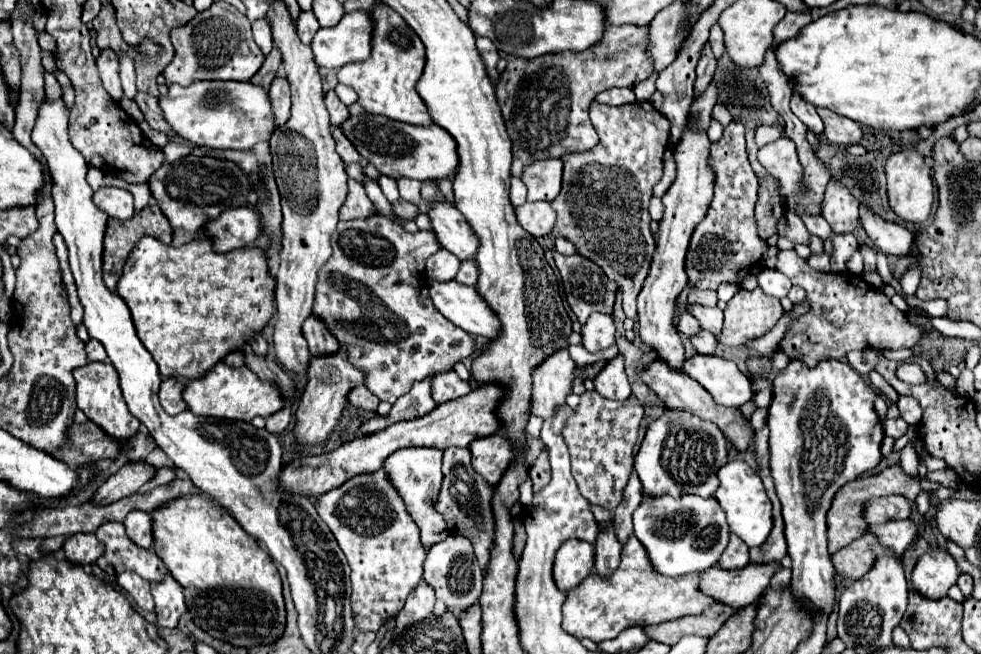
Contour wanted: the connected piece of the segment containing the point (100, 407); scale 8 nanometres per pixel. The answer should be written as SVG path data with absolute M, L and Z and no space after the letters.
M109 361L103 363L87 363L83 367L73 369L73 377L77 383L77 407L93 421L97 423L105 433L109 433L115 439L129 439L139 429L139 419L131 415L127 409L121 389L119 389L119 377L115 367Z

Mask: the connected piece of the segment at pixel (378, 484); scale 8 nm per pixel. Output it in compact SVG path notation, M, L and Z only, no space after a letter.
M383 469L367 475L357 475L349 481L345 481L339 489L333 489L319 497L319 503L315 505L321 519L327 523L331 533L335 535L341 551L345 553L349 565L351 565L351 607L355 615L355 623L359 631L379 631L387 619L397 615L407 595L419 585L421 573L423 573L423 561L425 561L425 549L419 541L419 527L413 523L413 519L407 515L401 497L395 493L393 485L387 481L387 475Z

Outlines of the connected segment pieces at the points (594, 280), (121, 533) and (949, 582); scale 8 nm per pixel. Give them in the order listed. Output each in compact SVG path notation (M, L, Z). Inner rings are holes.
M555 251L553 257L555 257L557 269L559 269L561 279L563 279L567 303L573 309L573 313L577 315L579 323L585 323L585 319L593 311L601 311L601 313L611 313L613 311L617 287L615 287L615 283L607 281L607 275L601 271L599 265L595 265L593 261L589 261L589 259L581 257L581 255L561 255L561 253Z
M103 523L95 531L95 537L105 545L105 553L97 561L97 565L109 577L115 577L123 571L133 571L147 581L161 581L167 573L167 567L163 565L163 561L159 561L159 557L153 551L135 545L127 537L123 523Z
M929 547L917 561L915 569L911 571L913 591L927 599L941 599L947 591L957 583L959 567L955 559L937 547Z

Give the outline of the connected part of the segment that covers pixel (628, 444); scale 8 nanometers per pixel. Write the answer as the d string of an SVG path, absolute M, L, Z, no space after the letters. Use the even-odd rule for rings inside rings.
M595 389L581 395L581 403L567 421L563 437L571 453L571 473L589 503L605 509L615 509L621 503L623 489L633 471L633 445L641 419L643 405L635 395L627 397L627 401L609 401L595 393Z

